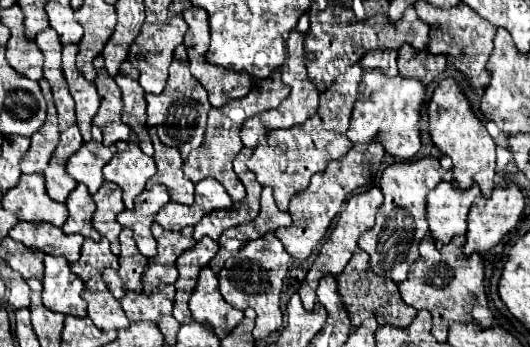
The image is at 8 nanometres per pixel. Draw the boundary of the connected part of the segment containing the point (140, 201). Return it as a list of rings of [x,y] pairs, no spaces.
[[[155,184],[149,190],[143,190],[135,198],[133,210],[123,210],[117,214],[117,222],[125,228],[133,230],[133,238],[137,242],[137,248],[147,256],[153,258],[157,254],[157,242],[151,234],[151,224],[159,208],[163,208],[169,202],[169,192],[163,184]]]

